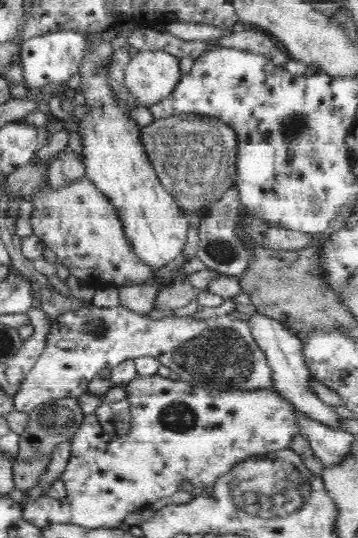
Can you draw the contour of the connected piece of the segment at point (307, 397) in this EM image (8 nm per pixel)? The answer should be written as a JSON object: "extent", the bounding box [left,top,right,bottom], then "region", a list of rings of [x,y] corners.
{"extent":[246,312,342,430],"region":[[[260,312],[247,316],[246,320],[251,326],[251,334],[263,350],[267,361],[273,370],[274,384],[278,387],[278,392],[290,400],[293,406],[298,407],[308,418],[323,422],[334,430],[342,430],[342,414],[335,406],[326,405],[326,402],[318,398],[312,390],[312,376],[309,375],[308,368],[305,367],[304,356],[301,355],[300,337],[292,333],[284,324],[277,319],[265,316]]]}

